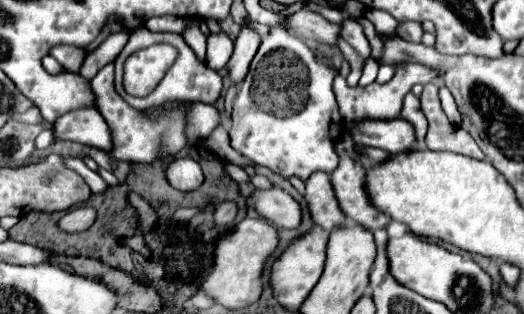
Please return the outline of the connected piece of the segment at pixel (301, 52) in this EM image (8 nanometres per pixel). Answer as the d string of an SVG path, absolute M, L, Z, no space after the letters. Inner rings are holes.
M272 26L268 36L262 38L260 48L250 64L244 82L240 84L240 92L234 102L230 122L232 148L254 164L270 168L286 180L290 180L292 176L308 180L312 172L332 174L340 162L336 144L344 132L344 120L340 116L336 96L332 92L332 80L336 78L336 74L338 70L334 66L328 66L306 42L302 42L298 36L292 36L282 26Z

